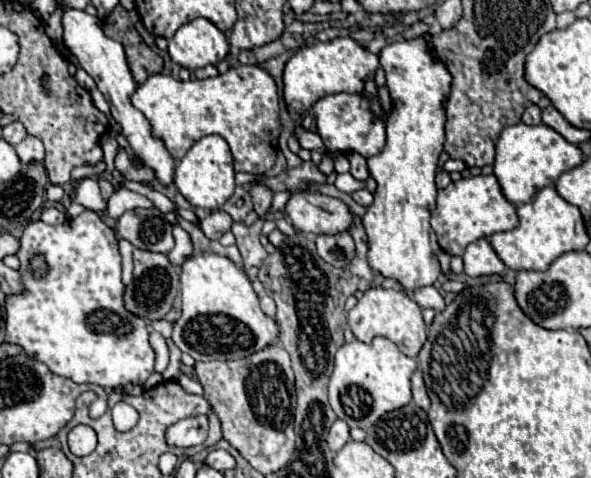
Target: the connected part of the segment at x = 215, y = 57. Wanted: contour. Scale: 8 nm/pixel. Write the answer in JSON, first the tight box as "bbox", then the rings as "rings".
{"bbox":[169,17,229,71],"rings":[[[197,17],[177,29],[169,41],[169,57],[173,63],[195,71],[209,63],[217,65],[229,53],[229,41],[211,21]]]}

